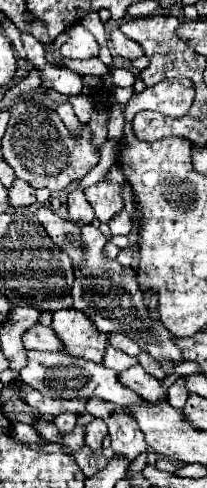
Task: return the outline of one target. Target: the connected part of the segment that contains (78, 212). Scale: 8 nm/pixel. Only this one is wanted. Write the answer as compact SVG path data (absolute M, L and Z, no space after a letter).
M74 190L68 194L68 214L70 214L70 220L78 224L90 224L94 220L94 210L88 204L82 190Z

